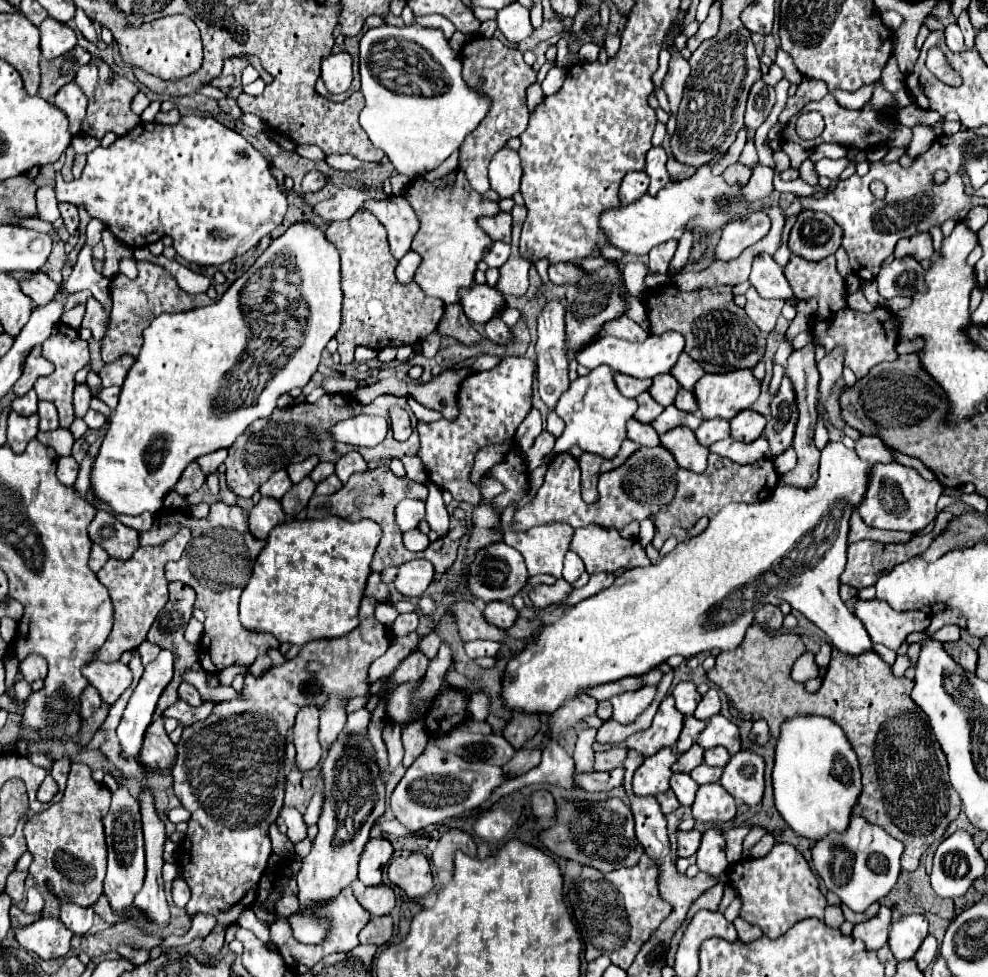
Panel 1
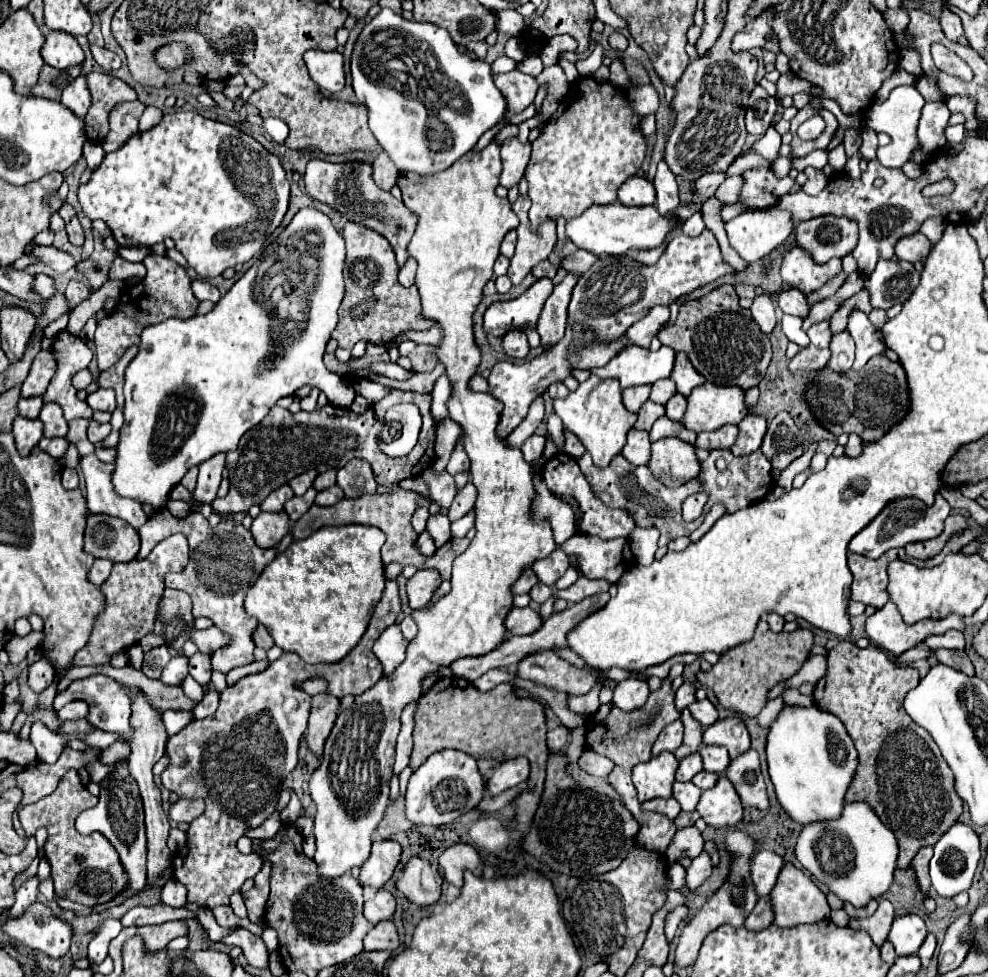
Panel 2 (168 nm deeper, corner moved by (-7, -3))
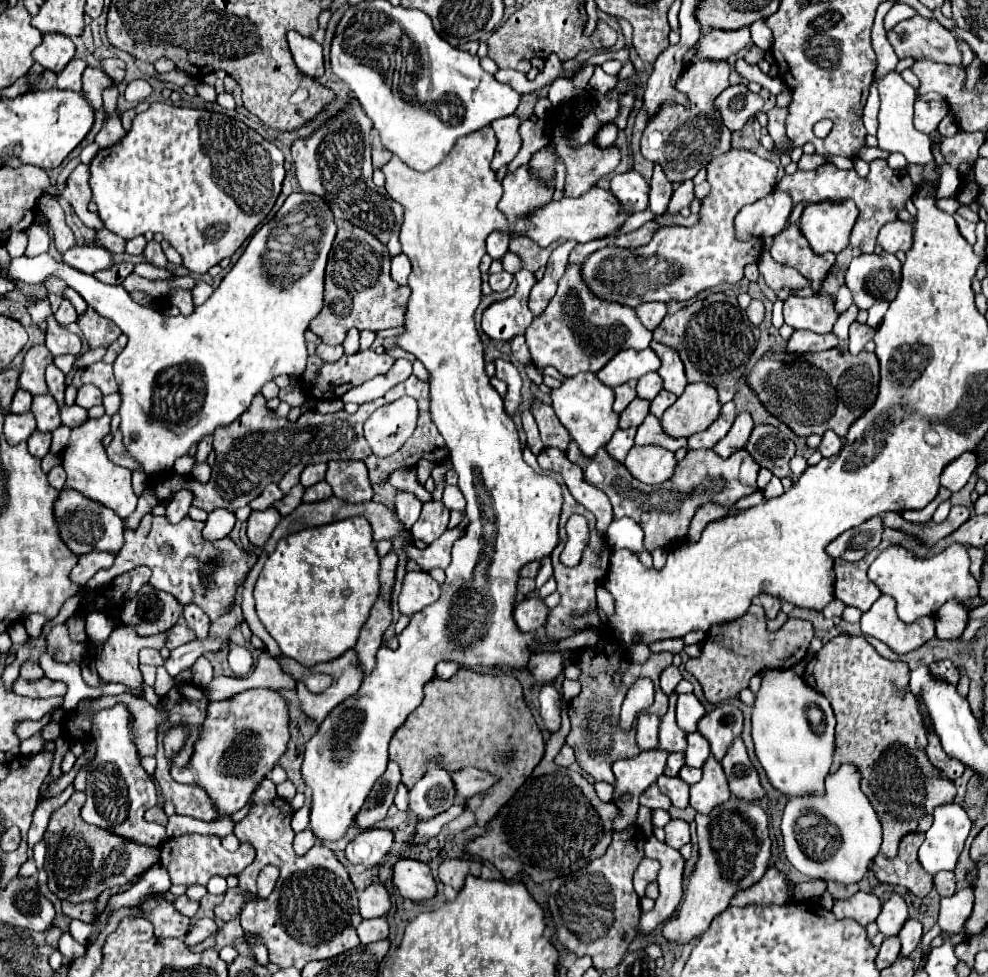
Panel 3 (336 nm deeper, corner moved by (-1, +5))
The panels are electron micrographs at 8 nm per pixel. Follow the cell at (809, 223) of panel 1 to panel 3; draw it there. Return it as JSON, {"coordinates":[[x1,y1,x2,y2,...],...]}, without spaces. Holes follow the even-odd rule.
{"coordinates":[[822,201,806,205,798,227,814,253,840,253,848,247,858,209,848,201]]}

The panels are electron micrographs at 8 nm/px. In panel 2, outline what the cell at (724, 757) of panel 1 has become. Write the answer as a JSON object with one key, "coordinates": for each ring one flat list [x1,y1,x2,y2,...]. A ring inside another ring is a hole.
{"coordinates":[[702,745,698,749,698,753,702,755,702,769,704,771,710,771,710,773,724,773,728,763,730,763,730,757,728,757,728,751,724,747,718,747,718,745]]}

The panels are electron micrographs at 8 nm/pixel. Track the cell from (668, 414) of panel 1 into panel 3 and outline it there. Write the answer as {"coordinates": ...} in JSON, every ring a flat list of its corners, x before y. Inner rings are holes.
{"coordinates":[[650,413,644,419,644,423,638,427,636,445,662,445,670,451,678,451,680,447,686,447,686,439,670,439,666,431,662,431,660,419]]}

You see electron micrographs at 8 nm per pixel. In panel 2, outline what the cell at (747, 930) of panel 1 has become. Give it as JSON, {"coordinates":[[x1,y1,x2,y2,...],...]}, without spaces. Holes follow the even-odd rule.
{"coordinates":[[770,895,766,897,760,897,756,907,752,909,752,913,746,917,744,925,748,929,754,929,754,931,760,931,760,929,766,929,770,927,774,921,774,911,772,911,772,903,770,903]]}

